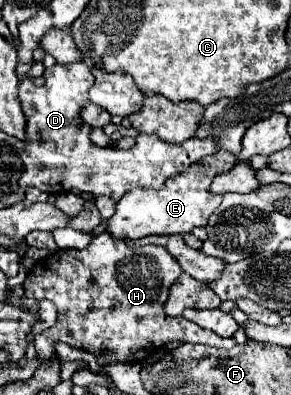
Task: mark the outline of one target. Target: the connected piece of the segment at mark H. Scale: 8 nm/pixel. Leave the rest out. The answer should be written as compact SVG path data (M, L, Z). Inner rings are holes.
M109 233L95 235L87 249L61 249L41 261L29 271L23 287L25 297L31 299L49 299L57 305L59 317L53 327L53 343L61 341L71 347L89 351L93 355L107 353L111 363L141 363L151 355L151 349L163 347L171 341L179 343L203 343L209 347L231 349L237 343L233 339L223 339L209 329L201 329L195 323L187 321L185 317L169 317L165 313L165 301L169 299L169 289L181 275L181 265L165 247L157 245L143 245L143 247L129 247L123 239L111 237Z

